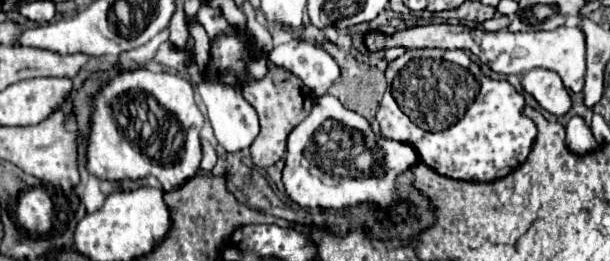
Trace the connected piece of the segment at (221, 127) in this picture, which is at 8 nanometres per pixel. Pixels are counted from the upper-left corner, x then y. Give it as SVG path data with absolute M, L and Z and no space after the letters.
M200 77L198 93L200 93L200 97L202 97L204 105L206 105L208 119L212 123L212 129L214 129L214 135L216 135L218 143L228 153L248 149L252 145L252 141L256 139L256 135L260 133L260 127L258 127L256 109L242 97L240 89L232 87L228 83L220 83L216 79L210 79L210 77Z

